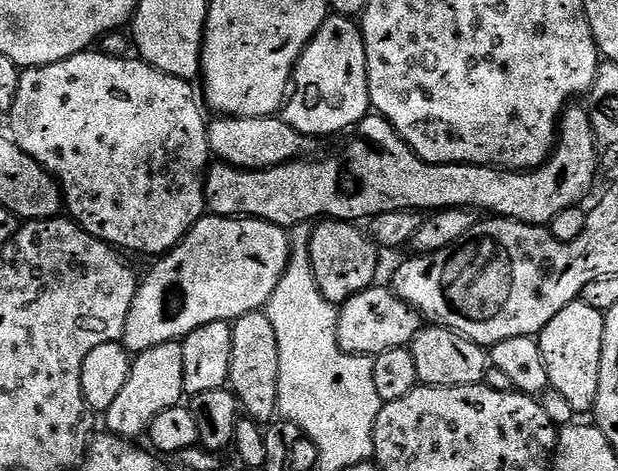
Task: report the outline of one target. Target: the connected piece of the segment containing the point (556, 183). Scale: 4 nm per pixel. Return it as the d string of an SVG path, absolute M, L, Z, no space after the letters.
M578 105L567 106L566 110L562 112L560 120L560 130L558 132L556 146L549 159L540 167L533 169L495 169L490 165L475 165L473 163L460 163L457 165L443 165L440 163L426 163L421 157L415 155L410 150L409 145L404 142L395 131L394 126L388 122L384 116L371 113L362 120L360 126L357 128L356 134L362 139L354 139L346 148L343 149L339 155L334 155L331 159L322 159L319 163L302 163L306 161L295 161L293 163L285 163L279 167L269 167L266 171L240 171L236 167L227 167L225 165L214 165L207 170L206 173L206 205L213 214L216 215L229 215L231 217L249 217L251 219L263 219L269 223L276 224L277 227L284 227L293 229L297 223L309 224L311 221L321 221L327 219L344 219L347 221L362 221L367 217L373 217L380 213L388 213L389 211L417 211L419 213L437 213L448 207L464 207L473 209L475 212L489 213L494 217L501 217L503 219L515 219L517 223L533 223L535 225L549 225L556 217L556 213L564 213L564 209L569 207L579 206L583 201L582 198L590 191L590 186L594 183L594 174L598 171L598 154L600 148L594 141L594 130L590 124L590 112L585 106L574 107Z

